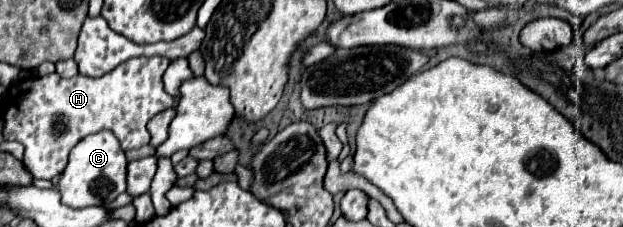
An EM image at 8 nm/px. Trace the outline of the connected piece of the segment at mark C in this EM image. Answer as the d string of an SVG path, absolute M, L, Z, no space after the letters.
M107 129L91 133L79 141L69 157L69 165L65 167L61 181L59 181L59 193L65 201L65 205L73 207L91 207L91 205L107 205L115 201L125 189L125 175L127 175L127 159L125 151L121 149L117 137L109 133Z

